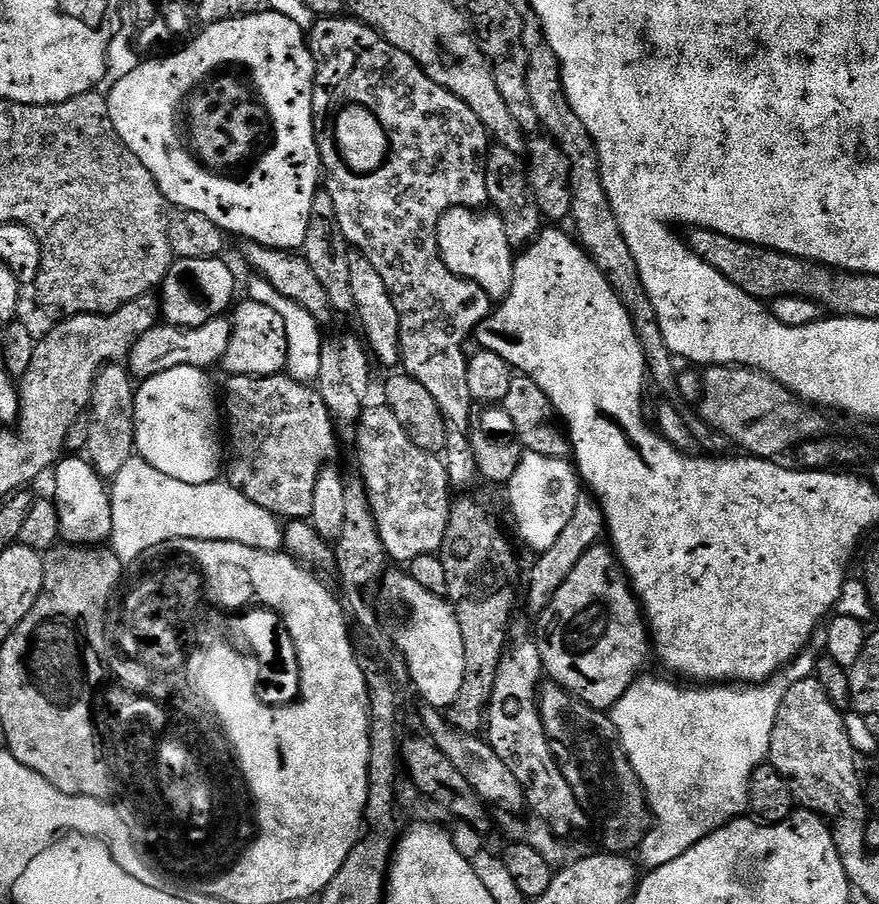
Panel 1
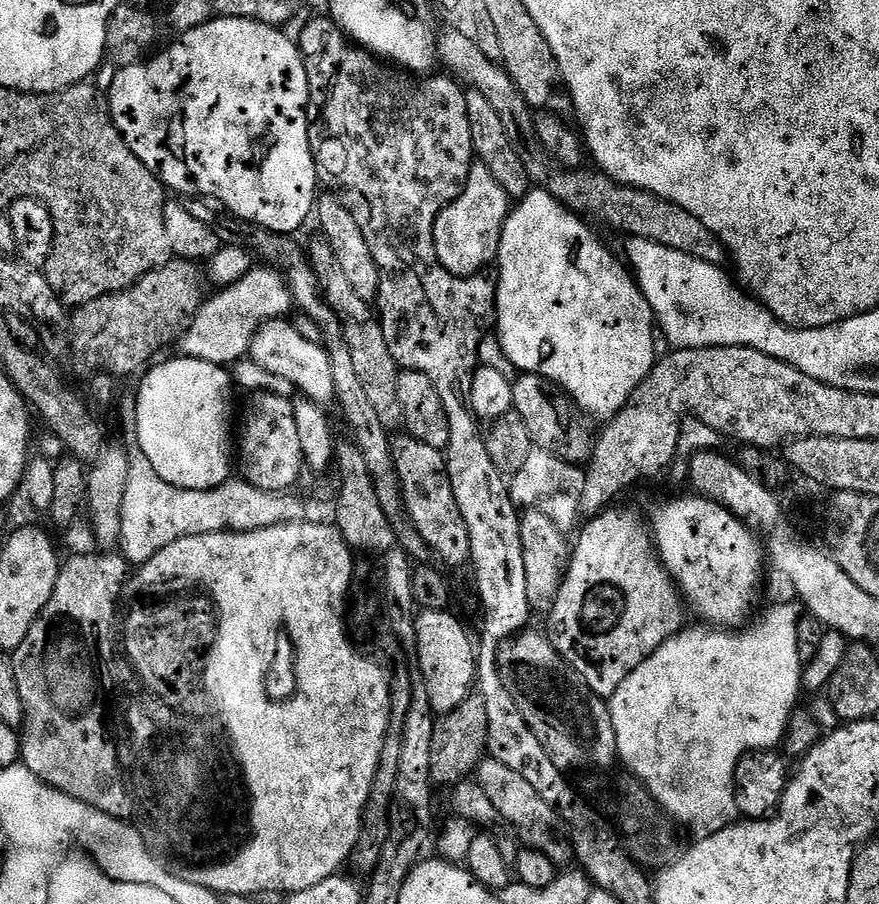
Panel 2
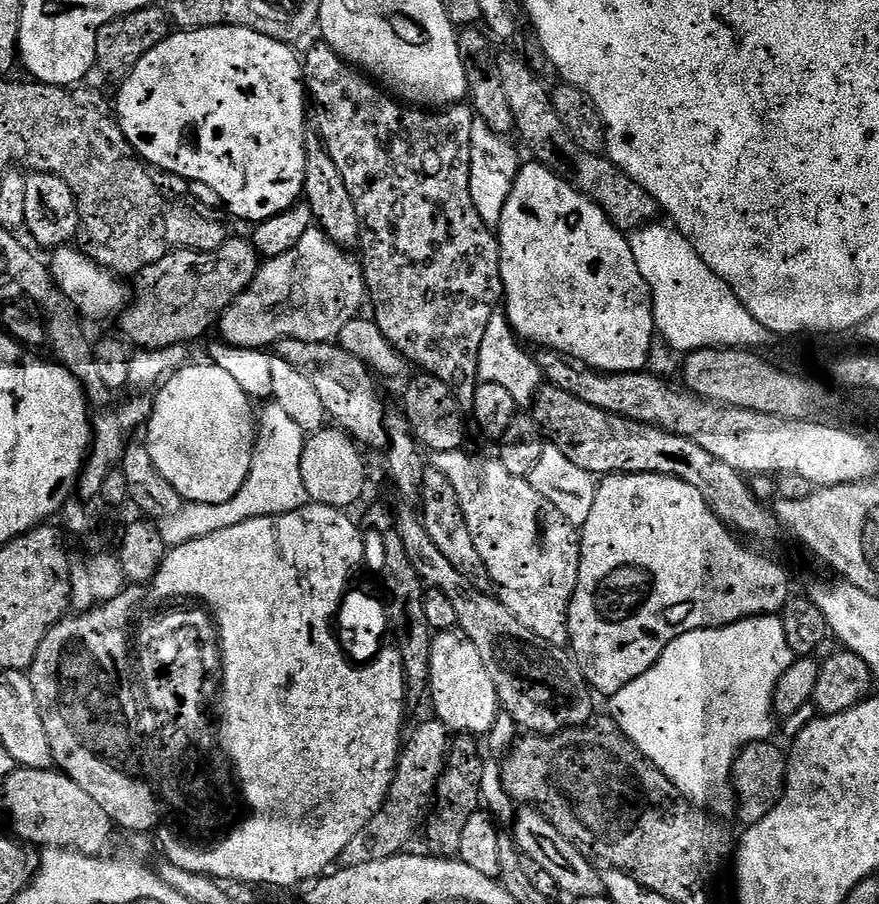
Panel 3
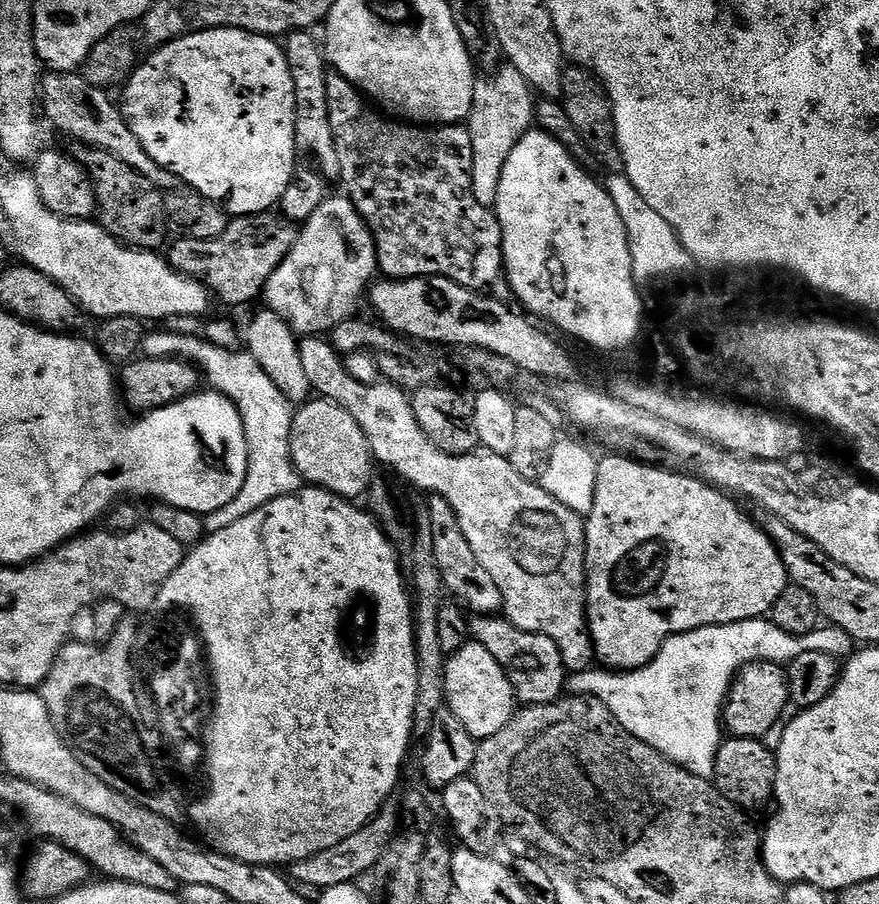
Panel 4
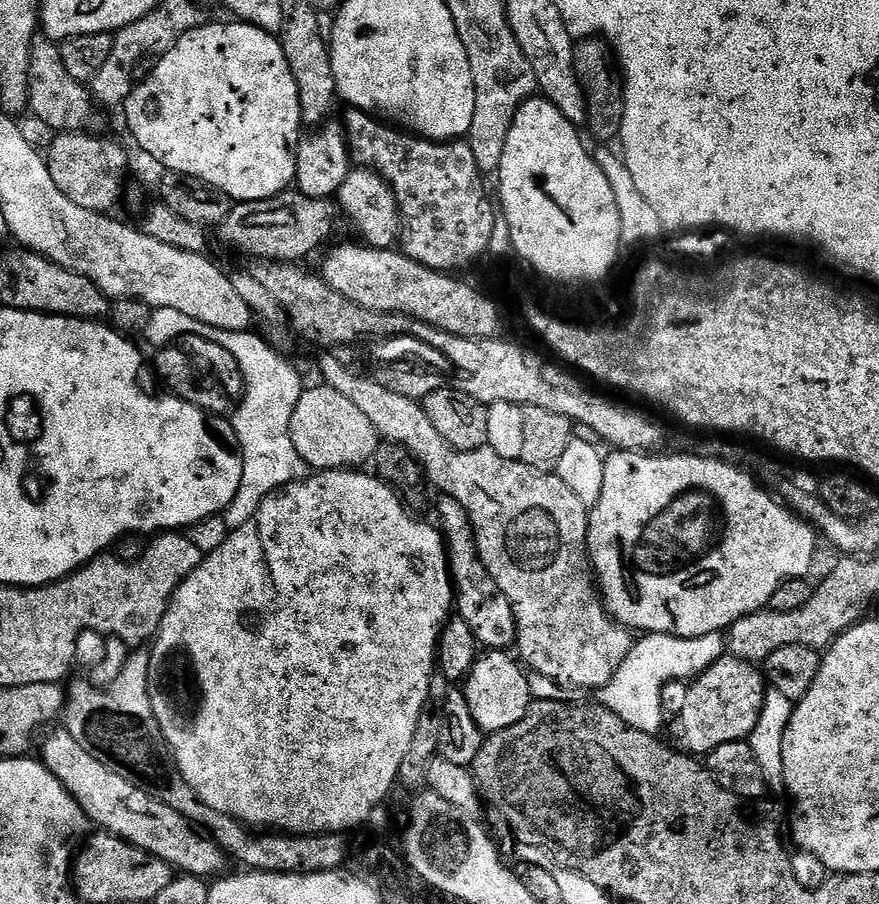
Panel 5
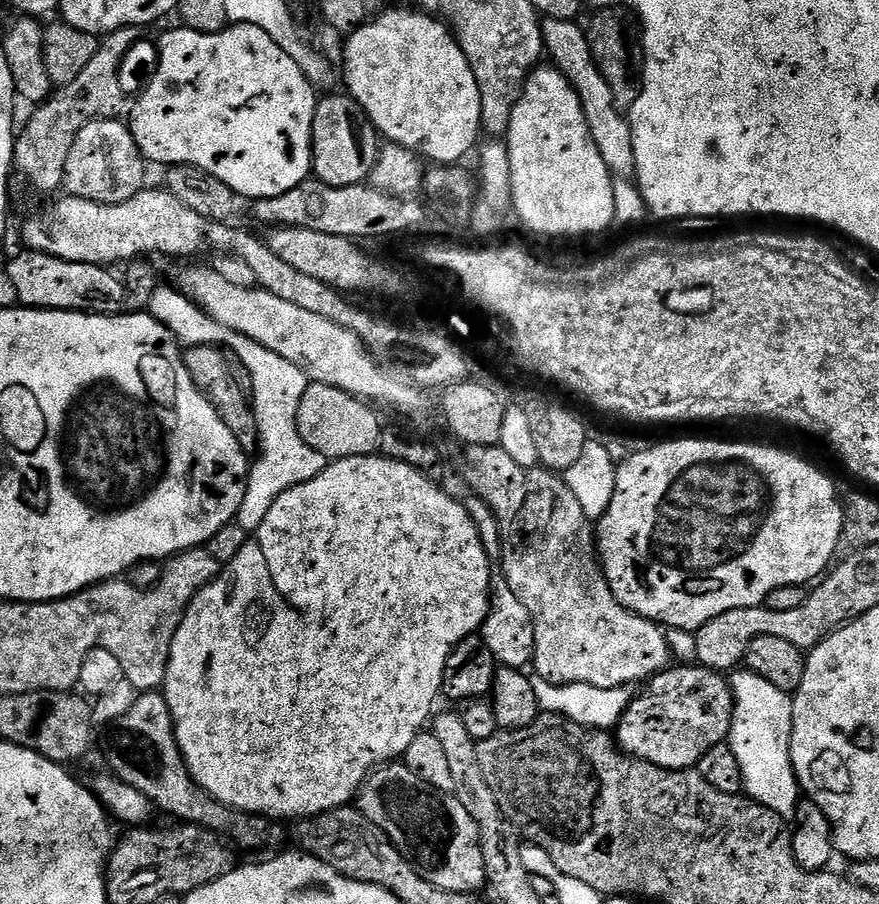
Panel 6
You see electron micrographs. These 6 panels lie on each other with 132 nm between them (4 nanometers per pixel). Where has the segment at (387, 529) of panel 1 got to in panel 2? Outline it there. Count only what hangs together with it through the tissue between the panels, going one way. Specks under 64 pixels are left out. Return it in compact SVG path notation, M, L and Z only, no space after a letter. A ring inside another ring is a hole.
M407 434L401 436L401 440L396 440L394 444L394 459L396 472L400 475L404 509L408 511L412 525L416 527L418 534L422 534L429 553L441 560L441 565L449 564L452 568L467 565L472 558L470 534L467 533L462 514L455 504L445 453L434 446L426 446L426 442L418 442Z

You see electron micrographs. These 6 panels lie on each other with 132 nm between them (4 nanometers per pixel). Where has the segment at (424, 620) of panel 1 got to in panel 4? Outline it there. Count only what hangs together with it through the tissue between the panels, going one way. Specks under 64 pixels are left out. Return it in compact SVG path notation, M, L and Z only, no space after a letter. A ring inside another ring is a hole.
M469 642L451 653L442 665L442 675L446 707L458 718L458 722L462 722L462 726L466 726L473 740L479 742L498 734L498 730L502 730L516 715L518 701L510 678L486 646Z

